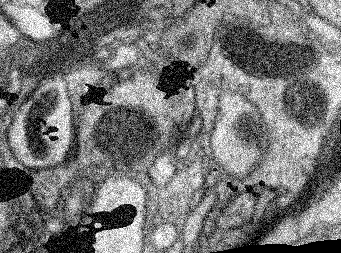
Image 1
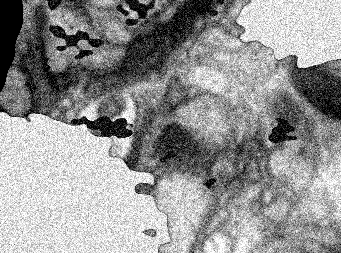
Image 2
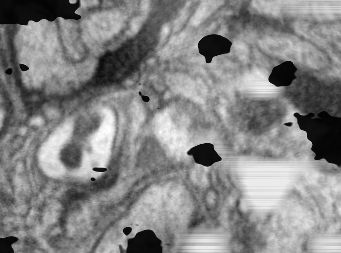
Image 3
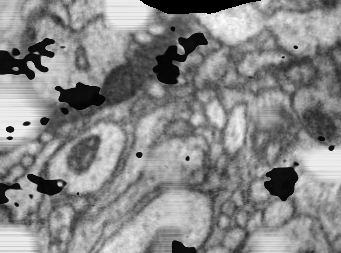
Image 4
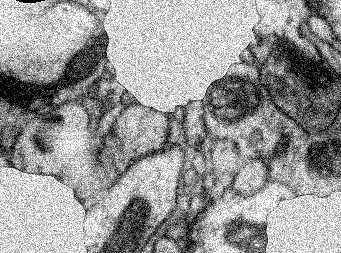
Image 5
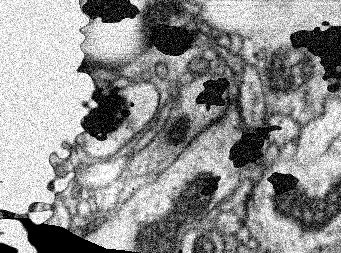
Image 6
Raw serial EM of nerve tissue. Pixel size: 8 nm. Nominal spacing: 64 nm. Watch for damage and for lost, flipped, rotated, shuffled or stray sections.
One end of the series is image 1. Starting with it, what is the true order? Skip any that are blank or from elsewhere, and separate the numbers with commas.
1, 2, 3, 4, 5, 6

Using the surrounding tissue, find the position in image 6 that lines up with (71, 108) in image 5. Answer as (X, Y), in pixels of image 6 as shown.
(138, 84)

